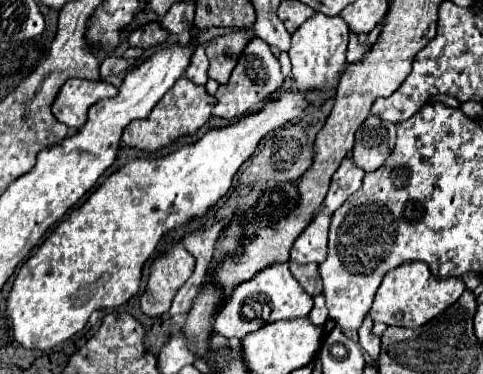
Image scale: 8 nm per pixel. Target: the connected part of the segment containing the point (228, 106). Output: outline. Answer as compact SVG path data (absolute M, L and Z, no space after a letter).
M251 38L249 44L243 50L245 54L241 54L229 82L225 86L219 86L219 90L215 92L215 106L213 106L213 114L233 120L239 116L245 116L253 104L267 100L281 84L283 84L283 74L281 74L281 66L279 60L273 56L273 52L269 50L267 42L263 42L261 38Z

